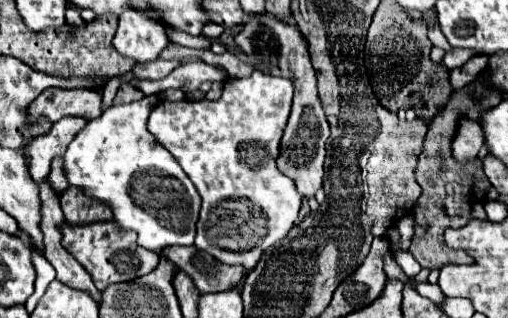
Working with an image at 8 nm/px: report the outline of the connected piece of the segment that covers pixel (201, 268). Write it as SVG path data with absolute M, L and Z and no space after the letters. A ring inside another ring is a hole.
M170 246L164 248L160 254L170 258L174 266L186 272L194 280L196 288L204 294L230 290L230 286L234 286L242 278L240 266L222 264L196 246Z

